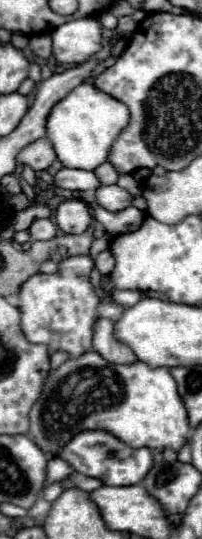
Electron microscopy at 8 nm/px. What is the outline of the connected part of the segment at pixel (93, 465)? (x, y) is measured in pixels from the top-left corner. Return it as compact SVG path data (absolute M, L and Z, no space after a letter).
M96 429L96 431L80 431L76 433L66 447L60 451L62 459L66 459L78 473L104 481L104 485L138 485L148 471L152 469L152 453L150 449L132 449L124 441L116 439L112 433Z

